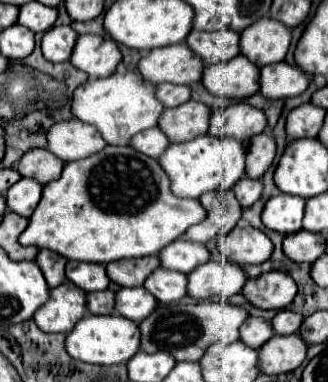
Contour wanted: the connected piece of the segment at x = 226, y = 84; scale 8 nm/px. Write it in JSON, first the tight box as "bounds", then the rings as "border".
{"bounds":[201,54,259,100],"border":[[[239,54],[225,64],[207,66],[201,82],[211,94],[243,100],[259,92],[259,66]]]}

